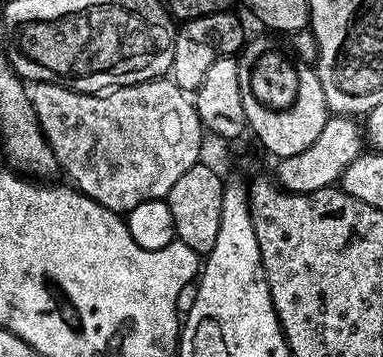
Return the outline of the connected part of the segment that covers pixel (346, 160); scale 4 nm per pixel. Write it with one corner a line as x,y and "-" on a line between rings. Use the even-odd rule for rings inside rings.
331,115
328,116
325,127
321,127
321,135
313,147
305,147
297,155
278,158
279,165
273,172
274,180
280,189
288,193
312,193
334,186
342,178
345,167
353,163
365,149
365,133
354,116

